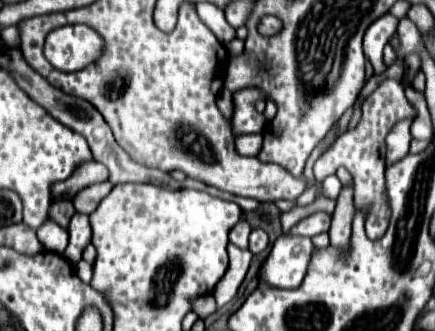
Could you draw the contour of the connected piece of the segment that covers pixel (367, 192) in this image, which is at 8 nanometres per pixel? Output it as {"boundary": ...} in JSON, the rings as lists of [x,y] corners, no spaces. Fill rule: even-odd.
{"boundary":[[[385,79],[363,103],[361,107],[361,119],[357,127],[349,129],[341,135],[317,161],[315,161],[315,179],[323,181],[327,176],[335,174],[338,168],[345,167],[353,181],[355,181],[355,205],[362,205],[367,211],[365,231],[372,239],[381,238],[388,226],[391,217],[389,203],[387,203],[386,180],[385,180],[385,153],[387,133],[395,127],[395,123],[403,119],[415,119],[417,111],[405,97],[405,83],[403,79]]]}

